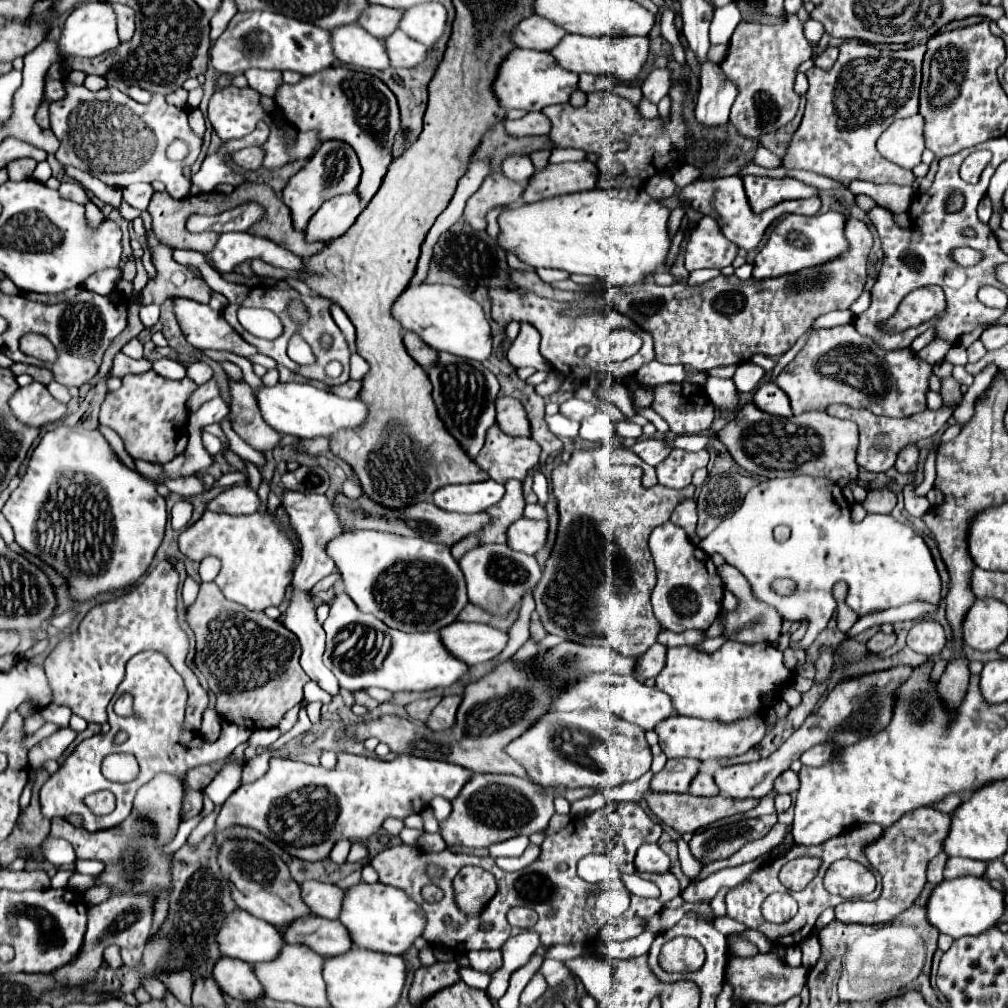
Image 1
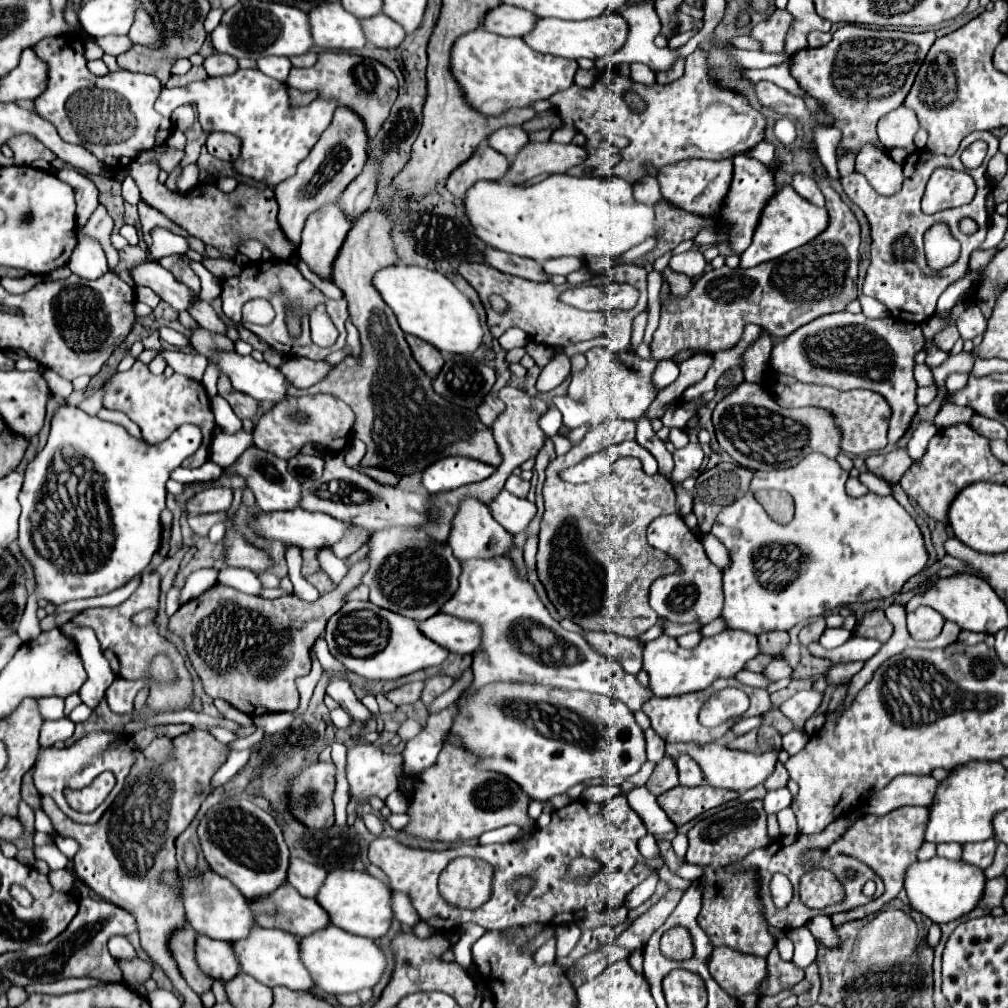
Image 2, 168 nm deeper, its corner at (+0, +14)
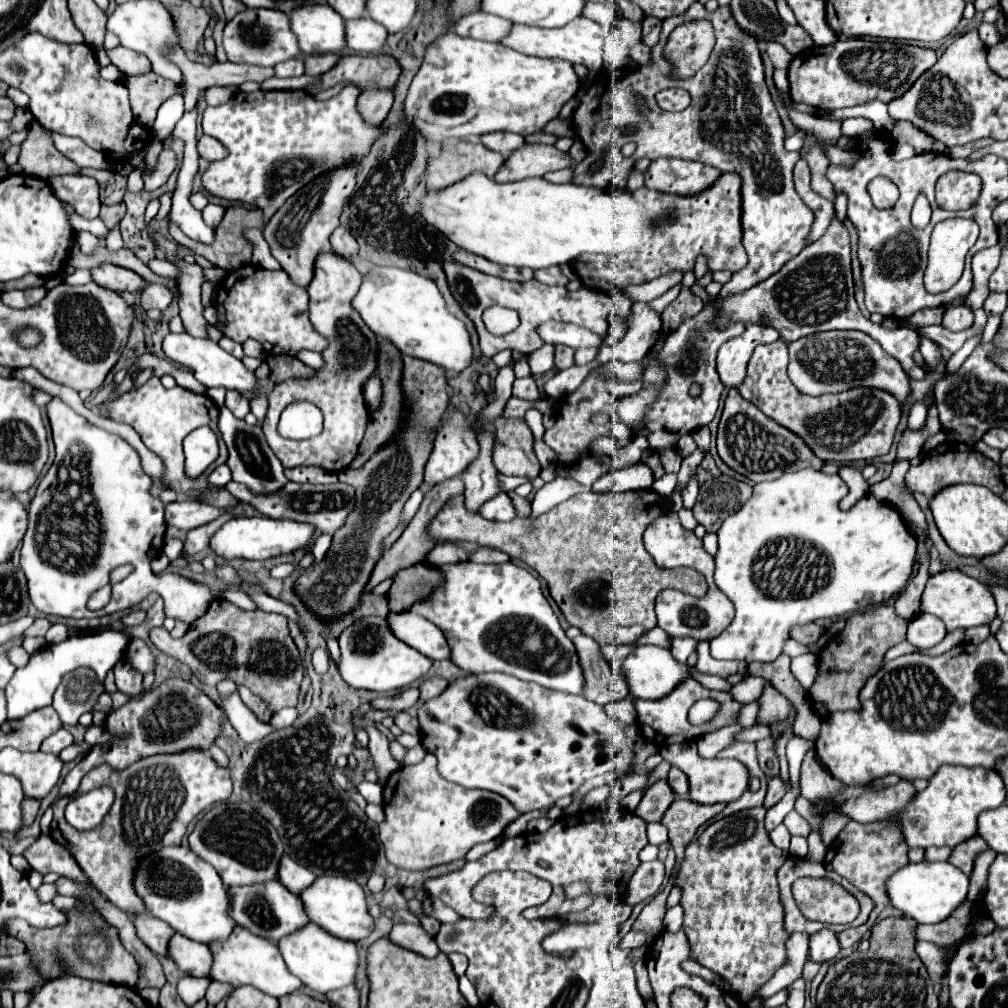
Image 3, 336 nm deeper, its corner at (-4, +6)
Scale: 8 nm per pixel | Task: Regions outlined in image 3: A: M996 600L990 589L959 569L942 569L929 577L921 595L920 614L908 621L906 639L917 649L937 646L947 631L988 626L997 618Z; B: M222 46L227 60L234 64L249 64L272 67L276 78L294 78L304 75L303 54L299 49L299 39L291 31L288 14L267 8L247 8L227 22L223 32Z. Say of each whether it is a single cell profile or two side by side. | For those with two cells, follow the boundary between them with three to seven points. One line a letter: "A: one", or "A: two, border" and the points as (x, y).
A: two, border (920, 613), (928, 612), (935, 615), (944, 624), (946, 631)
B: two, border (302, 57), (293, 57), (271, 66)

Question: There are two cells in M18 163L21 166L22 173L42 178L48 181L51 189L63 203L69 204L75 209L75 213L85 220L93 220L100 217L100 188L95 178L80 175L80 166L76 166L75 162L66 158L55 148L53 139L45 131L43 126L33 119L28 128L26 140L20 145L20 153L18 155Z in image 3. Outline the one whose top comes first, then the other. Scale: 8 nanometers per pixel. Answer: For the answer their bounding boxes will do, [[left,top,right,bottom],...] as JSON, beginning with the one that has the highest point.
[[18,119,80,181],[48,174,100,220]]

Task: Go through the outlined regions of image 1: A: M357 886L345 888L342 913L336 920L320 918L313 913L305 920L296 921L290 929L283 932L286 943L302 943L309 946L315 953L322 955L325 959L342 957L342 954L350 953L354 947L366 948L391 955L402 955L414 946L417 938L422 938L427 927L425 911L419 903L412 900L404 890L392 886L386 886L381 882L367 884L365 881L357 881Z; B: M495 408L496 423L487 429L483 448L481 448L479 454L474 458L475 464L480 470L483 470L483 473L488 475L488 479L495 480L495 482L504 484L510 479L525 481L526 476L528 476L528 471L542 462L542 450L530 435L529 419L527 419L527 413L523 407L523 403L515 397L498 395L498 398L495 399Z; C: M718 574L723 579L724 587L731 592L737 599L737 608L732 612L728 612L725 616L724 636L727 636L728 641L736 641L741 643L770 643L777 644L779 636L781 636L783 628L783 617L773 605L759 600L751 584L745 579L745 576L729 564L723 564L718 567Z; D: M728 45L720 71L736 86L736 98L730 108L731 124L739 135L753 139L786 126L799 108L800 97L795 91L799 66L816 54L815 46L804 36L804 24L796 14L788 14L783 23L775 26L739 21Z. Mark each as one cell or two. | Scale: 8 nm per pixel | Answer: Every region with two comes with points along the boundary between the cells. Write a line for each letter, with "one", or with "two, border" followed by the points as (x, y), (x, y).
A: two, border (338, 918), (349, 932), (356, 946)
B: two, border (496, 422), (498, 427), (505, 433), (530, 436)
C: one
D: one

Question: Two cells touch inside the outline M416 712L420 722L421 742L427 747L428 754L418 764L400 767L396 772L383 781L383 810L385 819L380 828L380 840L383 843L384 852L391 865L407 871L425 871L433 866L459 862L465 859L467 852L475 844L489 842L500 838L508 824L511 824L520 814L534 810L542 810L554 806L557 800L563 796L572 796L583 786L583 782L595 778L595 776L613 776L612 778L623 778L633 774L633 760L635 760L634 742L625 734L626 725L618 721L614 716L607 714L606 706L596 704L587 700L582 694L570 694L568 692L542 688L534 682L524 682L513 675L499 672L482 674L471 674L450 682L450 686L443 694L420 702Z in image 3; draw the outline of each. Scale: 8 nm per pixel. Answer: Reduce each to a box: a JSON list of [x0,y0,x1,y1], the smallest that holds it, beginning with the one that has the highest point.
[[416,672,635,814],[380,753,520,871]]

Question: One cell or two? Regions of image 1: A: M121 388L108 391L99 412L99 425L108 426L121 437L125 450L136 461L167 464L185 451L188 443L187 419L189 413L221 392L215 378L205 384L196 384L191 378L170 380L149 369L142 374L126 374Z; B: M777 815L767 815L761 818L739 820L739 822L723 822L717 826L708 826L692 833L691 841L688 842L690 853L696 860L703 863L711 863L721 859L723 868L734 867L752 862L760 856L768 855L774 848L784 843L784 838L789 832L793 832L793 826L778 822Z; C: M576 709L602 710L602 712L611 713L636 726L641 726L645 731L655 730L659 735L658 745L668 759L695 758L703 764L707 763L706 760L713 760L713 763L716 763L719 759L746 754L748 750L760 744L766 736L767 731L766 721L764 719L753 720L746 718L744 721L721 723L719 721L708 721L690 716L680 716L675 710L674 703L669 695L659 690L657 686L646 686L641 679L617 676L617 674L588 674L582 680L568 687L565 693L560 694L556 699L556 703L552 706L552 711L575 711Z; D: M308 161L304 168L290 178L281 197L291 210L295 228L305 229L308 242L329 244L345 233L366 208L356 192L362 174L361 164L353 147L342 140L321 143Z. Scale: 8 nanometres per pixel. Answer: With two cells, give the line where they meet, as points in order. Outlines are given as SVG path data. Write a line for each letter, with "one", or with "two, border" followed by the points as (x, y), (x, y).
A: two, border (198, 385), (186, 400), (185, 404), (188, 413)
B: two, border (777, 821), (766, 834), (747, 841), (726, 858), (721, 859)
C: two, border (677, 715), (673, 714), (661, 721), (654, 729)
D: two, border (355, 191), (351, 190), (328, 198), (308, 220), (306, 228)

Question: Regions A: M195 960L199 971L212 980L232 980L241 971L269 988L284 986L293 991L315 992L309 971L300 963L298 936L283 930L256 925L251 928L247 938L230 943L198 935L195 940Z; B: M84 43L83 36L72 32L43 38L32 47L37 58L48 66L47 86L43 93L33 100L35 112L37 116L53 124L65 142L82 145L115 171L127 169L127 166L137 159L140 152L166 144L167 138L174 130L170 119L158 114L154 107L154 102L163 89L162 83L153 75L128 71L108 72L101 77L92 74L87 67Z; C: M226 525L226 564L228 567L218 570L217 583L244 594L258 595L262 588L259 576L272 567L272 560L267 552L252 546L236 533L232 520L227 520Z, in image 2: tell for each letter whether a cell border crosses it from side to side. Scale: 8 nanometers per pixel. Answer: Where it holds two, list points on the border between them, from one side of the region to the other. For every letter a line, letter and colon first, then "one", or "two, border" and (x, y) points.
A: two, border (230, 943), (231, 953), (240, 970)
B: one
C: two, border (228, 567), (244, 567), (250, 569), (258, 576)

